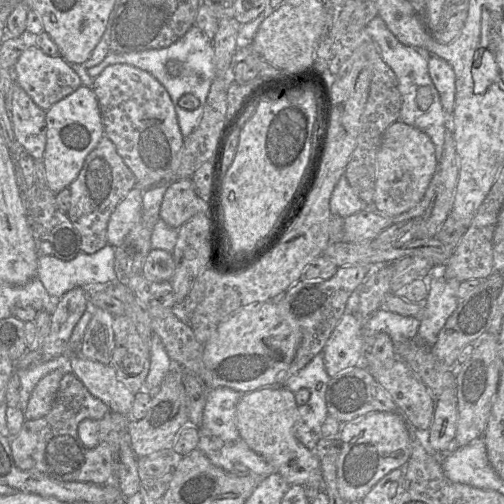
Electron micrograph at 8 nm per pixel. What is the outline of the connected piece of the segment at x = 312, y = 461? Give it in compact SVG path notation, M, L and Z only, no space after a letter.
M268 386L242 394L236 407L236 422L241 438L263 456L290 485L304 483L321 472L314 450L308 449L295 436L298 404L295 393L286 386Z

